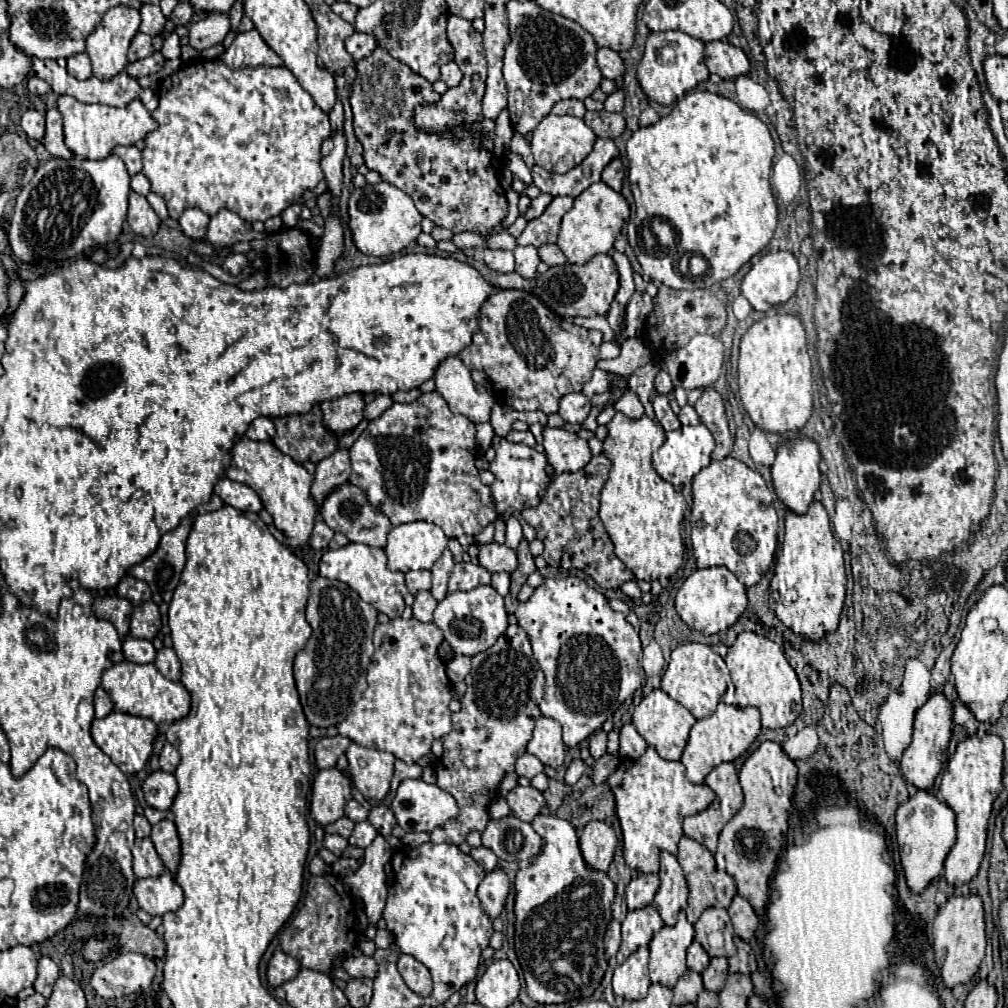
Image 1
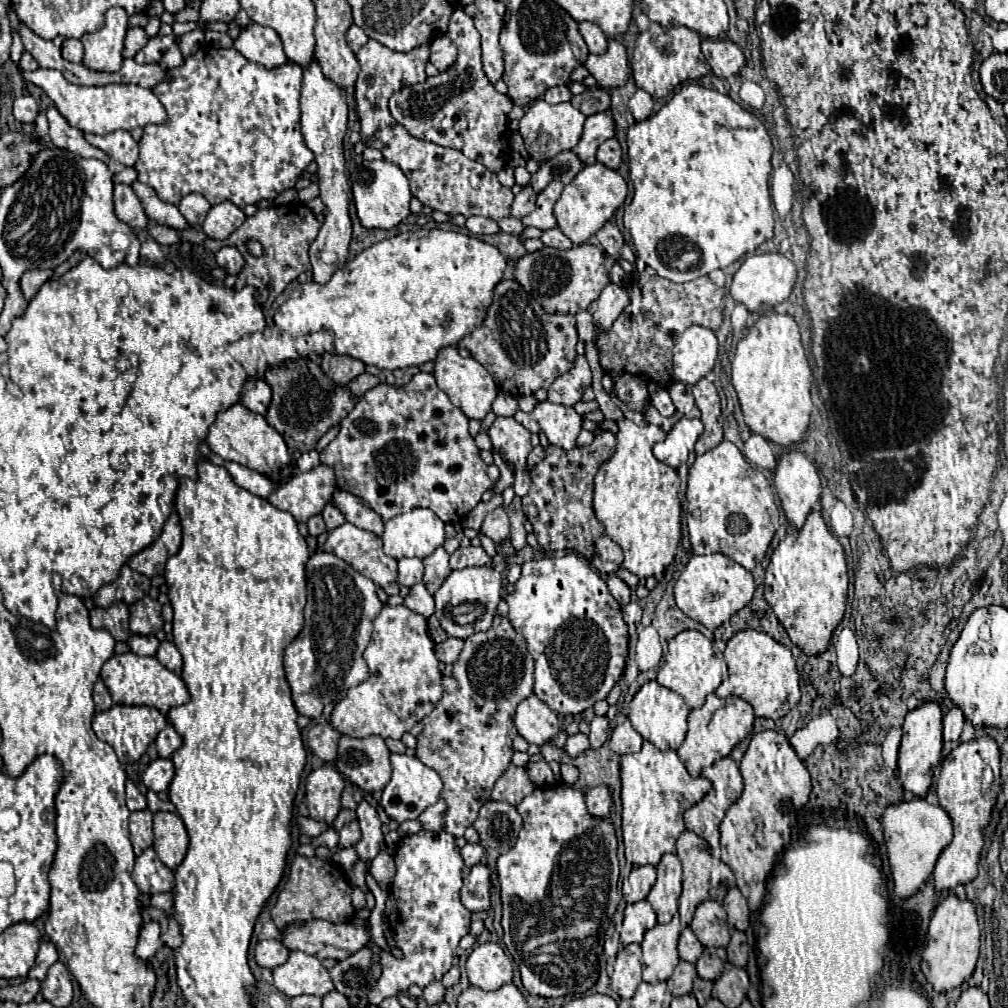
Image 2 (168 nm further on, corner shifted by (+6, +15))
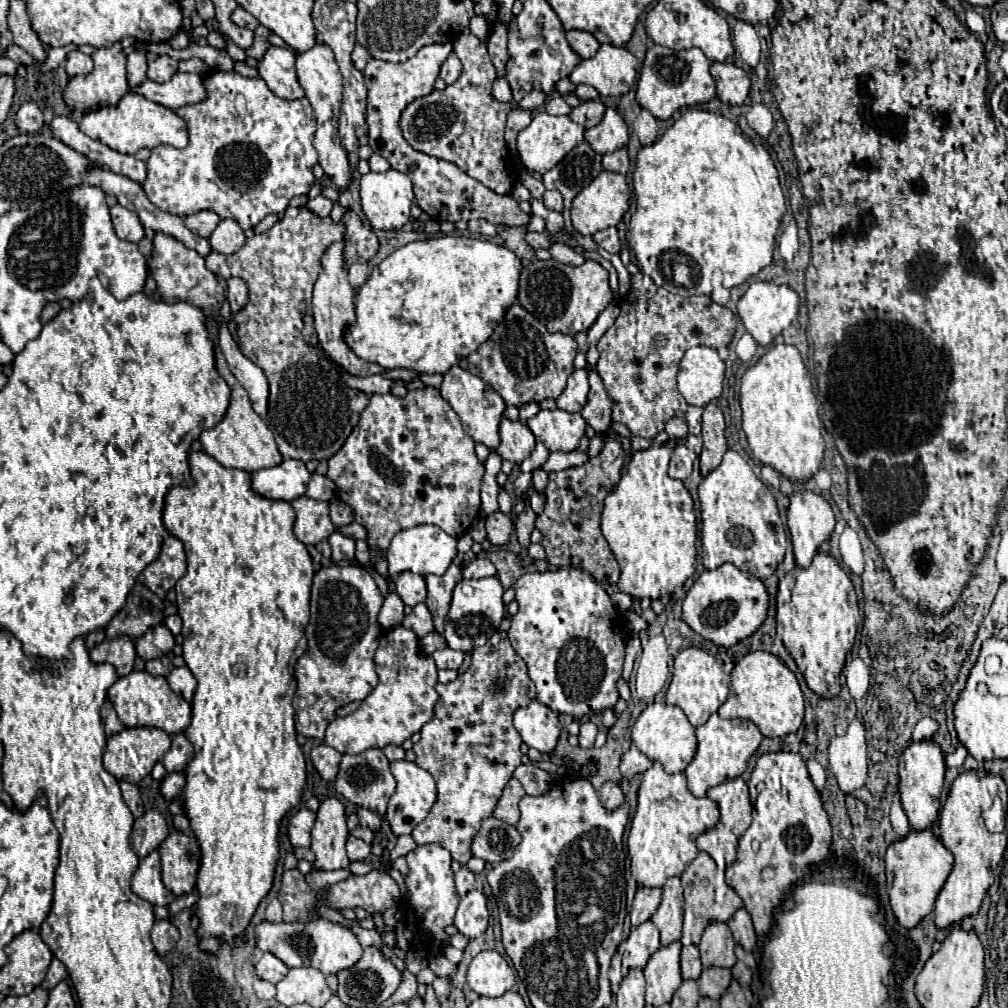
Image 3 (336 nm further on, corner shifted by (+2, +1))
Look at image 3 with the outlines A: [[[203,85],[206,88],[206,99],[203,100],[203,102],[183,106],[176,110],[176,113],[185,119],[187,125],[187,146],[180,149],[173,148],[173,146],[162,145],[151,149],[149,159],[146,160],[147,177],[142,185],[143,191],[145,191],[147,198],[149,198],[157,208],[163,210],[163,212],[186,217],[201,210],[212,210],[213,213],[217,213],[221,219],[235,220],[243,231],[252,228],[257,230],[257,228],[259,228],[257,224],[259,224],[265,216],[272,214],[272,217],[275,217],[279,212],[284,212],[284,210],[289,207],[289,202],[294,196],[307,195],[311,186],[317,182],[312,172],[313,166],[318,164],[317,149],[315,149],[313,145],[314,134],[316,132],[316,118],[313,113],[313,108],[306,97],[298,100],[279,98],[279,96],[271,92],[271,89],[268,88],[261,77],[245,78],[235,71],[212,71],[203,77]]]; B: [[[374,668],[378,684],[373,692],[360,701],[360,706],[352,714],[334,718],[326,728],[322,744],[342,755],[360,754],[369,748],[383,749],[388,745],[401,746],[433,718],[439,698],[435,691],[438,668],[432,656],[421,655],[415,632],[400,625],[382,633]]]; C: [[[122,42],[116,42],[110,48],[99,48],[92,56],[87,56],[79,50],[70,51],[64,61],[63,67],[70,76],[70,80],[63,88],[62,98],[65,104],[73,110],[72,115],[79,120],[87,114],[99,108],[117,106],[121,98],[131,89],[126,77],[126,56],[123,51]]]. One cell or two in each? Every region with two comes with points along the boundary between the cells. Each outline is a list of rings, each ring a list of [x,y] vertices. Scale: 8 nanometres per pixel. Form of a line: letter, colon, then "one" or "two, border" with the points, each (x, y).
A: one
B: one
C: two, border (92, 56), (92, 70), (86, 74), (78, 74), (70, 78)

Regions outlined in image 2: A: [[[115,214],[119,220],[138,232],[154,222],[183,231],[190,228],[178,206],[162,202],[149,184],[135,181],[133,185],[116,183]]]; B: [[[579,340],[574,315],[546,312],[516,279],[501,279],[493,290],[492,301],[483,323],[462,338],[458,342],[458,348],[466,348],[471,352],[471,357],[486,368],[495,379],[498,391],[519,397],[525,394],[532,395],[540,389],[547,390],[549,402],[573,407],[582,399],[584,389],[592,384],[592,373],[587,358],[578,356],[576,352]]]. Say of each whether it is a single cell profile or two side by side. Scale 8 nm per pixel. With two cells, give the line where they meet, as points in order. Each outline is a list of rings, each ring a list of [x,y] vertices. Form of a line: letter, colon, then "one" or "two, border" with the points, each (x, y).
A: two, border (132, 185), (134, 193), (151, 221)
B: two, border (577, 355), (572, 367), (560, 375), (549, 386), (548, 390)

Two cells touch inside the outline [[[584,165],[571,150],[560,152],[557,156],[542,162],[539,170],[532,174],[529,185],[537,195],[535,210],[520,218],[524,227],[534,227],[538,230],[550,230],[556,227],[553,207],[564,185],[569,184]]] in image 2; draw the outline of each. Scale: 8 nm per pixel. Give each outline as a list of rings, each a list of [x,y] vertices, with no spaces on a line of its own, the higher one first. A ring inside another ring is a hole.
[[[566,150],[542,162],[539,170],[532,174],[529,185],[538,195],[550,182],[561,181],[564,185],[569,184],[583,168],[578,156],[571,150]]]
[[[561,181],[550,182],[537,195],[535,210],[528,216],[520,218],[523,226],[538,228],[538,230],[542,231],[556,227],[557,222],[553,214],[553,207],[563,189],[564,184]]]

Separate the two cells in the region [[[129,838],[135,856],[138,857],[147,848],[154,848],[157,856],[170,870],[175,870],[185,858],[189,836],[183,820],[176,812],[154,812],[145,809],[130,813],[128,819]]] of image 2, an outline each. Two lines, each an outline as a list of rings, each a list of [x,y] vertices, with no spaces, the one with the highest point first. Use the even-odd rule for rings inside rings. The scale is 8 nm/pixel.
[[[149,809],[130,813],[129,838],[136,857],[140,856],[145,849],[153,847],[152,817],[153,813]]]
[[[154,812],[152,817],[155,853],[170,870],[175,870],[185,858],[189,836],[183,820],[176,812]]]

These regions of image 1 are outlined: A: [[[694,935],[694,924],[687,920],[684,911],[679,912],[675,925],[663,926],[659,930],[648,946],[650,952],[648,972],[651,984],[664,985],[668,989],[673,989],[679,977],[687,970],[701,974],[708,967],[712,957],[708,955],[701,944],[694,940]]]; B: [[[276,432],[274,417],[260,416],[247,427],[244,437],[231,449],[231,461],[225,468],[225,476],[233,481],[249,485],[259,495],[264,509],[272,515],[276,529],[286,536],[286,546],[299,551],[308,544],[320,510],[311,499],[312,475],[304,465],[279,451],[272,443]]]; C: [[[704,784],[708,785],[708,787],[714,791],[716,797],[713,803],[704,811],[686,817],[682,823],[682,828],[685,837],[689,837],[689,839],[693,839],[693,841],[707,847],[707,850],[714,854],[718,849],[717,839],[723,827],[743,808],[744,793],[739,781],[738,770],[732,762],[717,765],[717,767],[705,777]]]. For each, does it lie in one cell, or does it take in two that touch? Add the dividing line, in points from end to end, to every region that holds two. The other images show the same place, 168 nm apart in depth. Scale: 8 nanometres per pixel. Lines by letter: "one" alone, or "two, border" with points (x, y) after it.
A: two, border (694, 940), (687, 948), (685, 954), (685, 964), (688, 969)
B: two, border (245, 436), (254, 440), (271, 440)
C: one

